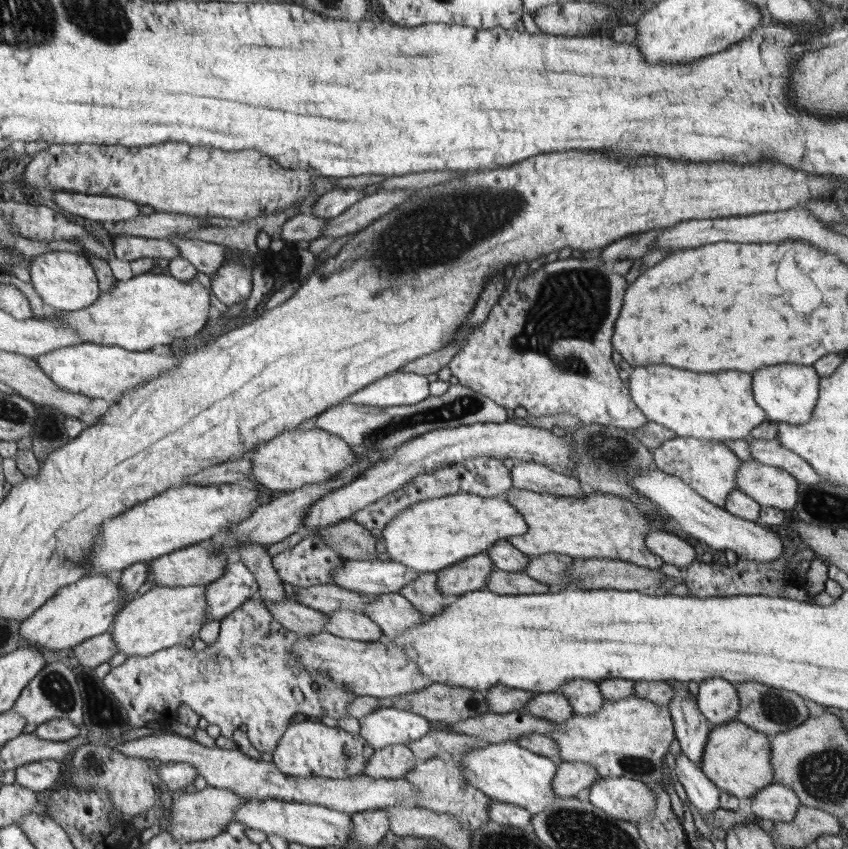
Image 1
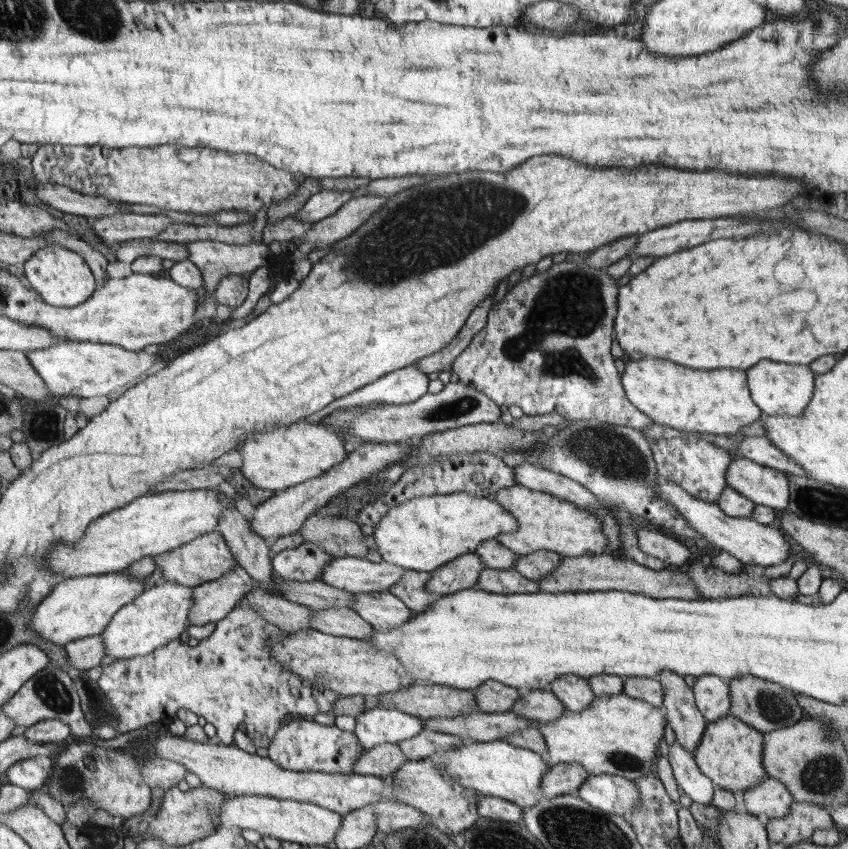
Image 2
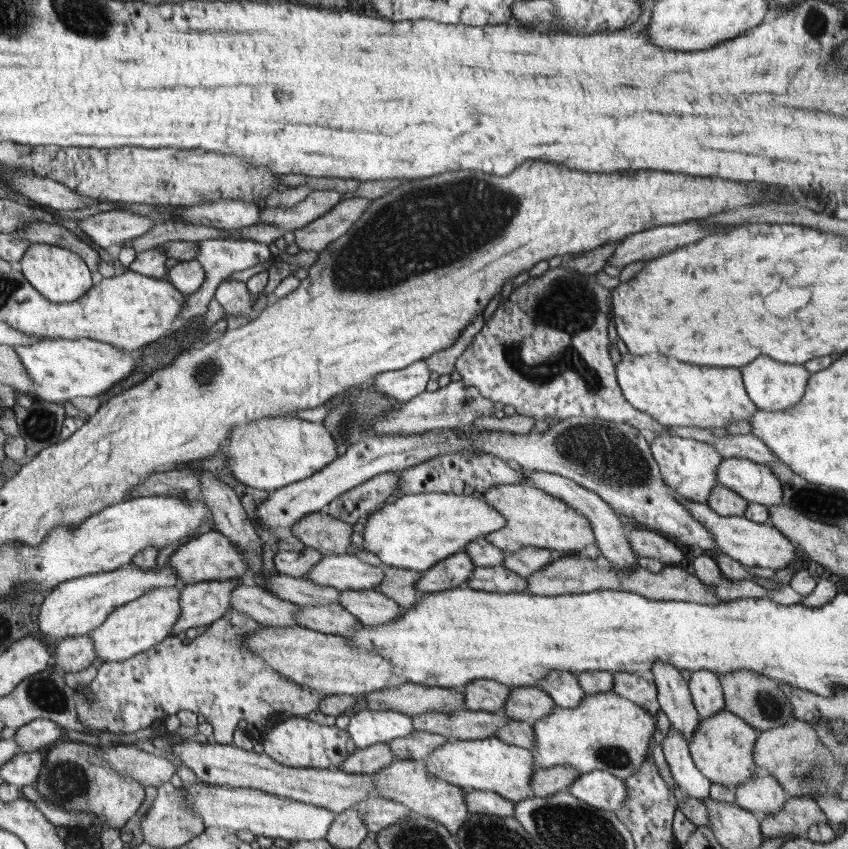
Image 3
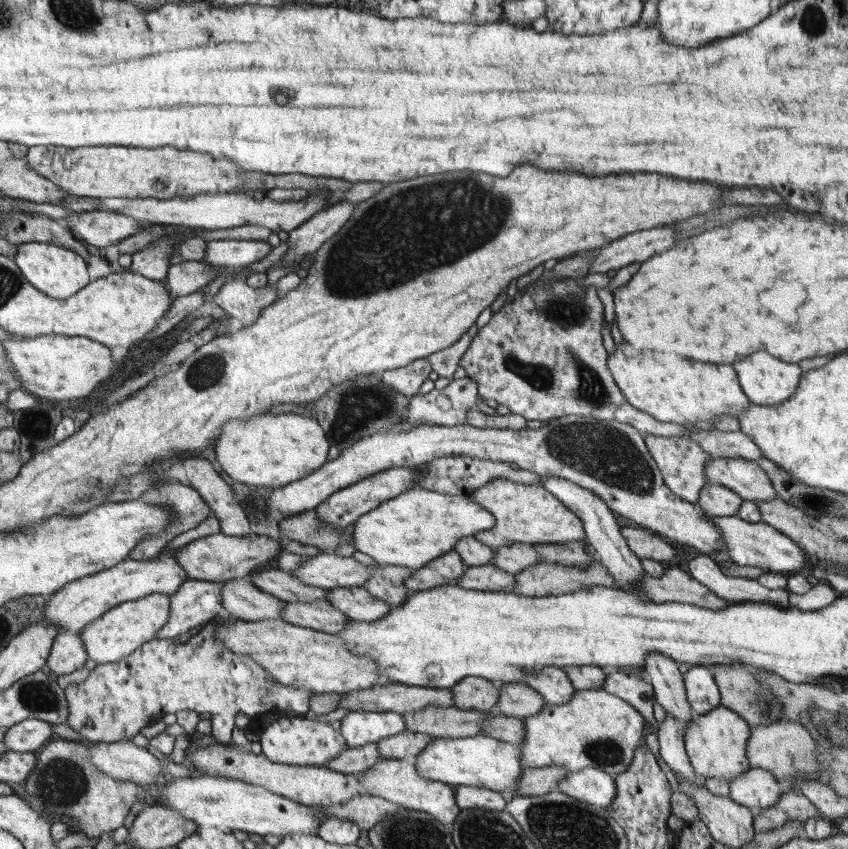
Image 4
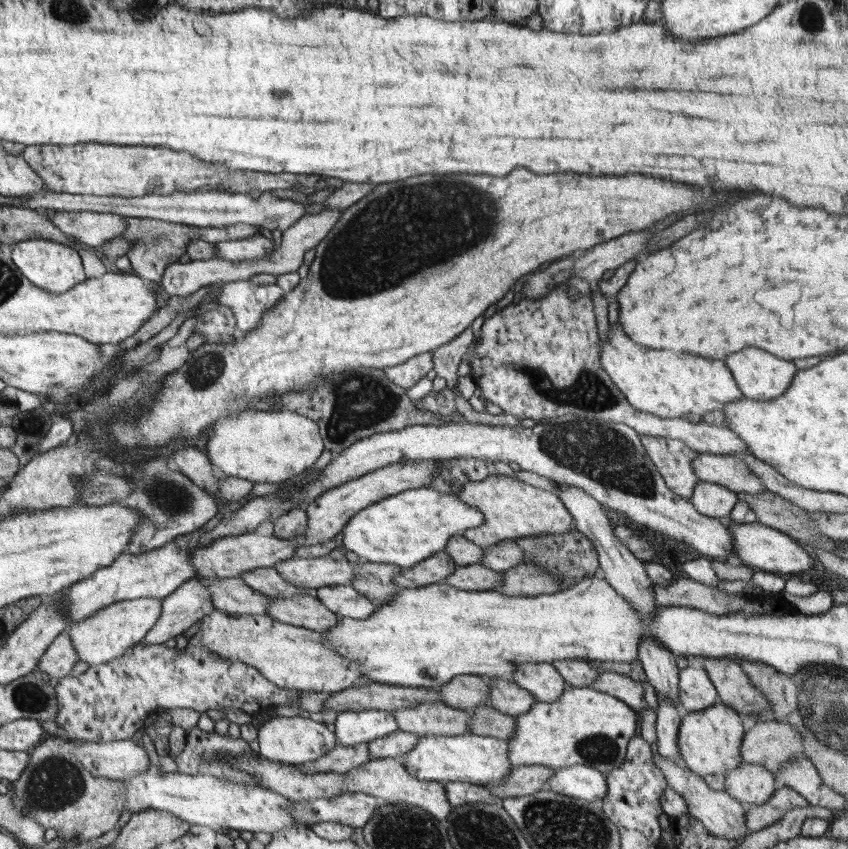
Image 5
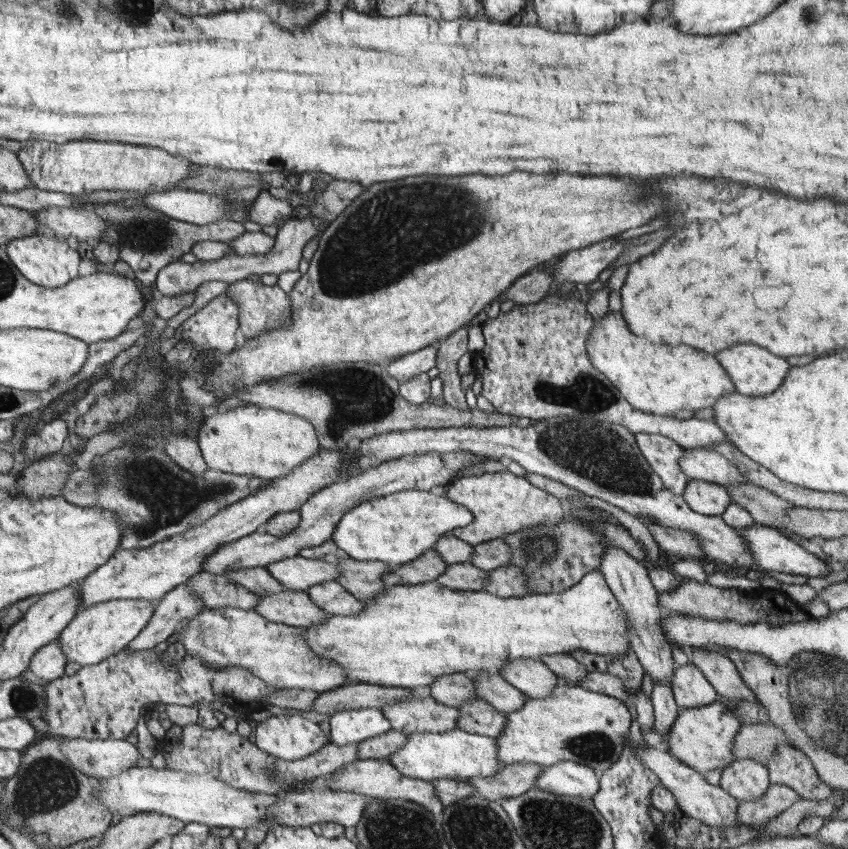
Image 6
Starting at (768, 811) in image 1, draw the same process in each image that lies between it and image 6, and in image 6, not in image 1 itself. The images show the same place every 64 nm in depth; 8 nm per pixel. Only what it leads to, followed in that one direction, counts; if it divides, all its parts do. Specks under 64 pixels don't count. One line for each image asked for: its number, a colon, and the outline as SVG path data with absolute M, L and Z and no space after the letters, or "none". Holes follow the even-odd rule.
2: M765 776L761 784L751 786L749 790L743 792L743 802L747 814L761 820L769 820L787 816L791 812L791 804L795 802L795 798L779 780Z
3: M755 772L751 780L745 780L735 788L735 804L757 816L781 812L785 806L785 790L777 778L763 772Z
4: M749 768L741 776L729 780L729 798L749 810L771 808L779 802L781 790L777 778L761 768Z
5: M743 762L725 774L725 792L743 806L763 804L769 802L775 792L775 776L759 764Z
6: M743 758L721 768L719 786L735 800L757 800L771 786L767 766Z

